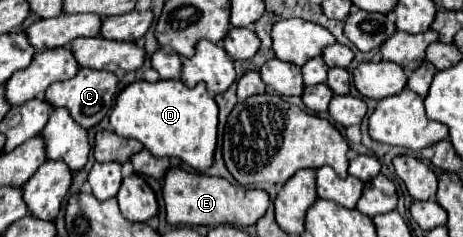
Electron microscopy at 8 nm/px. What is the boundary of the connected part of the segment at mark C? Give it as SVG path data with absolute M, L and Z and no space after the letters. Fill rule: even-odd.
M78 69L78 73L68 79L68 81L58 81L52 83L44 97L48 103L52 103L54 107L66 107L72 117L86 129L92 129L94 125L98 125L114 107L116 95L118 95L118 75L116 73L108 73L108 71L98 71L98 69Z

